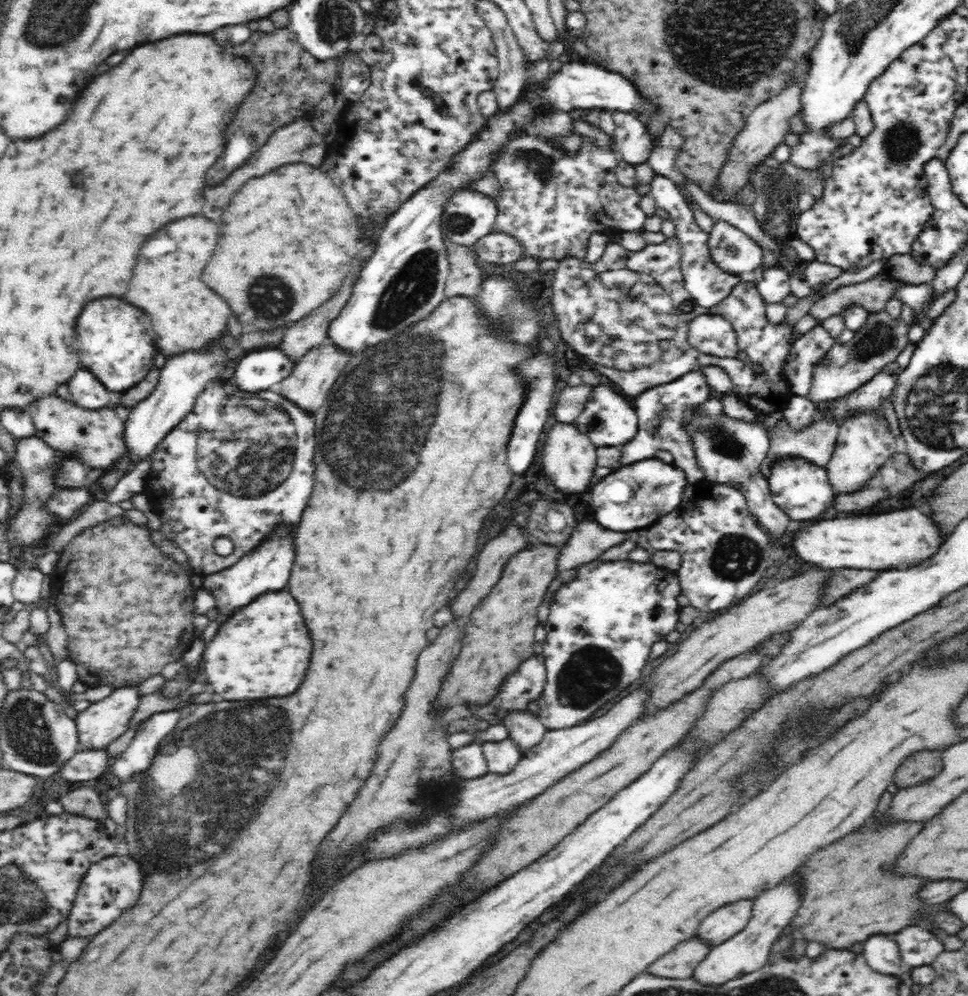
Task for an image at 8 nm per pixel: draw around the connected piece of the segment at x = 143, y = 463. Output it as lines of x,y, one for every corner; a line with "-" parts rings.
152,456
137,462
127,475
124,475
115,487
101,496
110,503
120,504
123,500
131,499
136,494
142,493
146,486
146,478
152,466

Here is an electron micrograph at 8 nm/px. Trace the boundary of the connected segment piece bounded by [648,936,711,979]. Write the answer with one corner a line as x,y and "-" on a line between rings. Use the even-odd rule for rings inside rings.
690,937
679,942
669,953
650,964
654,975
674,979
692,977
695,968
710,952
710,945
700,937

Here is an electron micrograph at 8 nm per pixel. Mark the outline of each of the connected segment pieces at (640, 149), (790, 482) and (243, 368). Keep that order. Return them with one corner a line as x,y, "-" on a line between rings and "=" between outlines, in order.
613,110
611,115
615,122
612,135
614,151
620,156
620,160
633,165
646,163
655,142
648,134
648,129
644,128
644,123
628,111
=
800,457
776,458
767,481
773,501
790,519
804,521
812,520
820,514
831,514
835,492
829,486
825,467
=
278,348
251,350
239,360
230,381
242,392
265,391
283,381
295,364

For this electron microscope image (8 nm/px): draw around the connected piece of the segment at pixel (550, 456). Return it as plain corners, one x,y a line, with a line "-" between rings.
558,422
552,426
547,434
544,448
542,448
542,466
548,478
554,482
556,488
580,494
590,484
594,484
594,470
596,470
597,446
574,423
566,424

